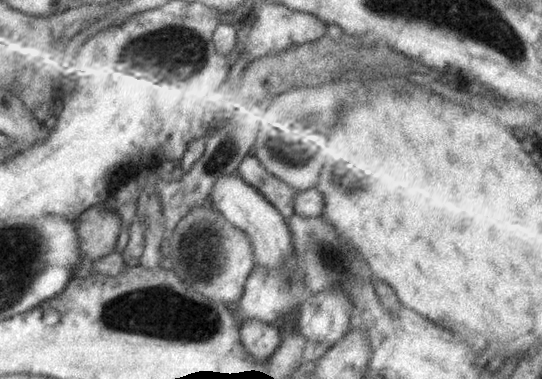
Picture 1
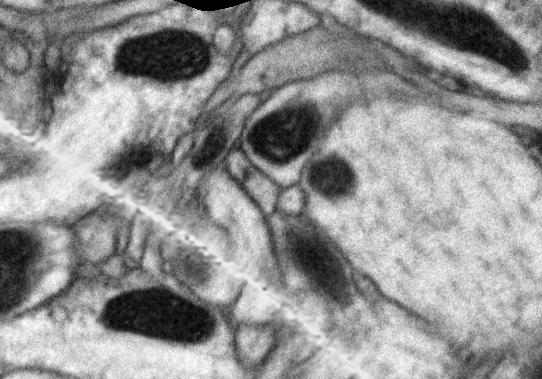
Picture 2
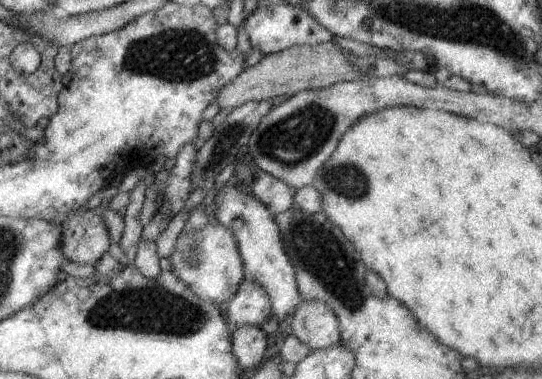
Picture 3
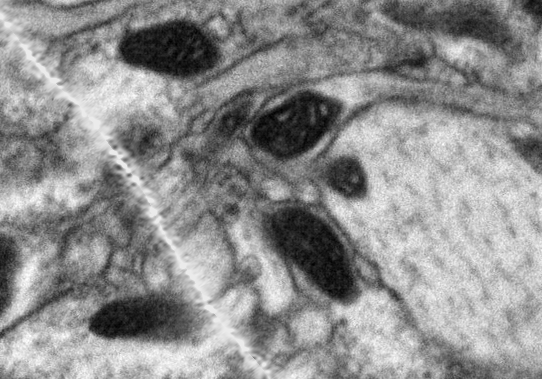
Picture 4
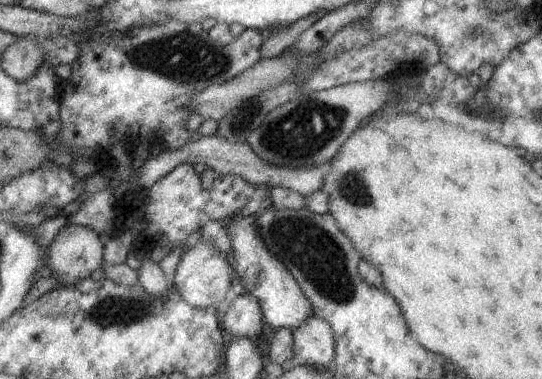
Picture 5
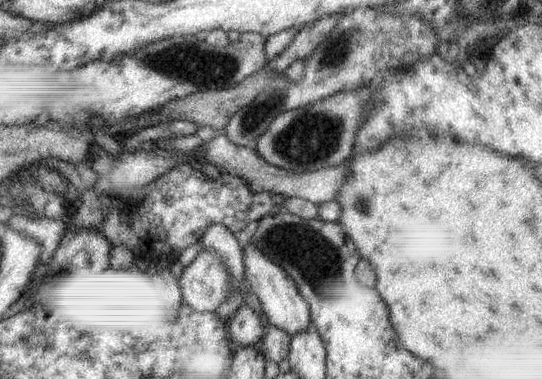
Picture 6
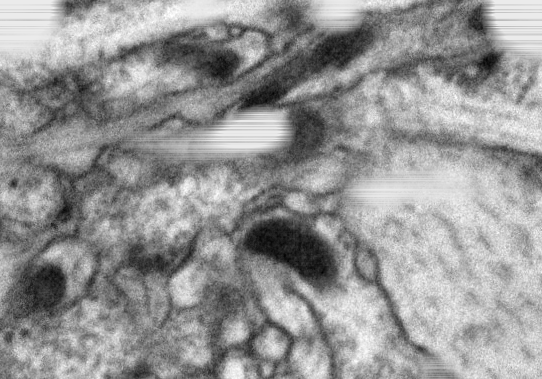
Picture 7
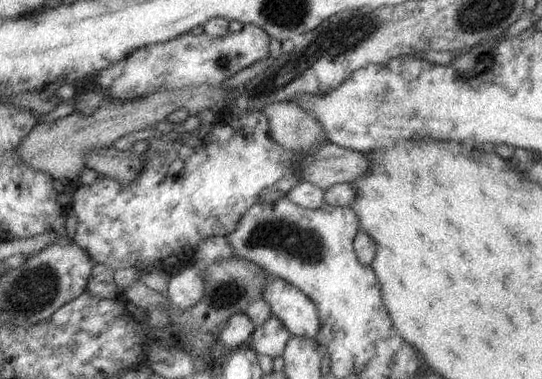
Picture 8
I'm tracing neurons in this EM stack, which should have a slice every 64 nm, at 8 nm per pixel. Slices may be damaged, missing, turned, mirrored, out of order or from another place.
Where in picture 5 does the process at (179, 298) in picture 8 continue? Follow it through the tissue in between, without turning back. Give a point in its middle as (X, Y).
(204, 278)

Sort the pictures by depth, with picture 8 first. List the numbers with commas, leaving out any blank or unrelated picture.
8, 7, 6, 5, 4, 3, 2, 1

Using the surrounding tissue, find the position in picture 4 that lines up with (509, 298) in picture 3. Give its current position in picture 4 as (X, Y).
(503, 290)

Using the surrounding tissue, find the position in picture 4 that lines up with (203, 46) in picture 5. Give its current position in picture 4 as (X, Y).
(197, 38)

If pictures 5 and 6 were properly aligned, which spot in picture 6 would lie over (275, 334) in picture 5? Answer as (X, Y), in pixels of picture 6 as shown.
(277, 336)

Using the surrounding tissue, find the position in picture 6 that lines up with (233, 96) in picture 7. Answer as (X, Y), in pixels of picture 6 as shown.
(236, 101)

